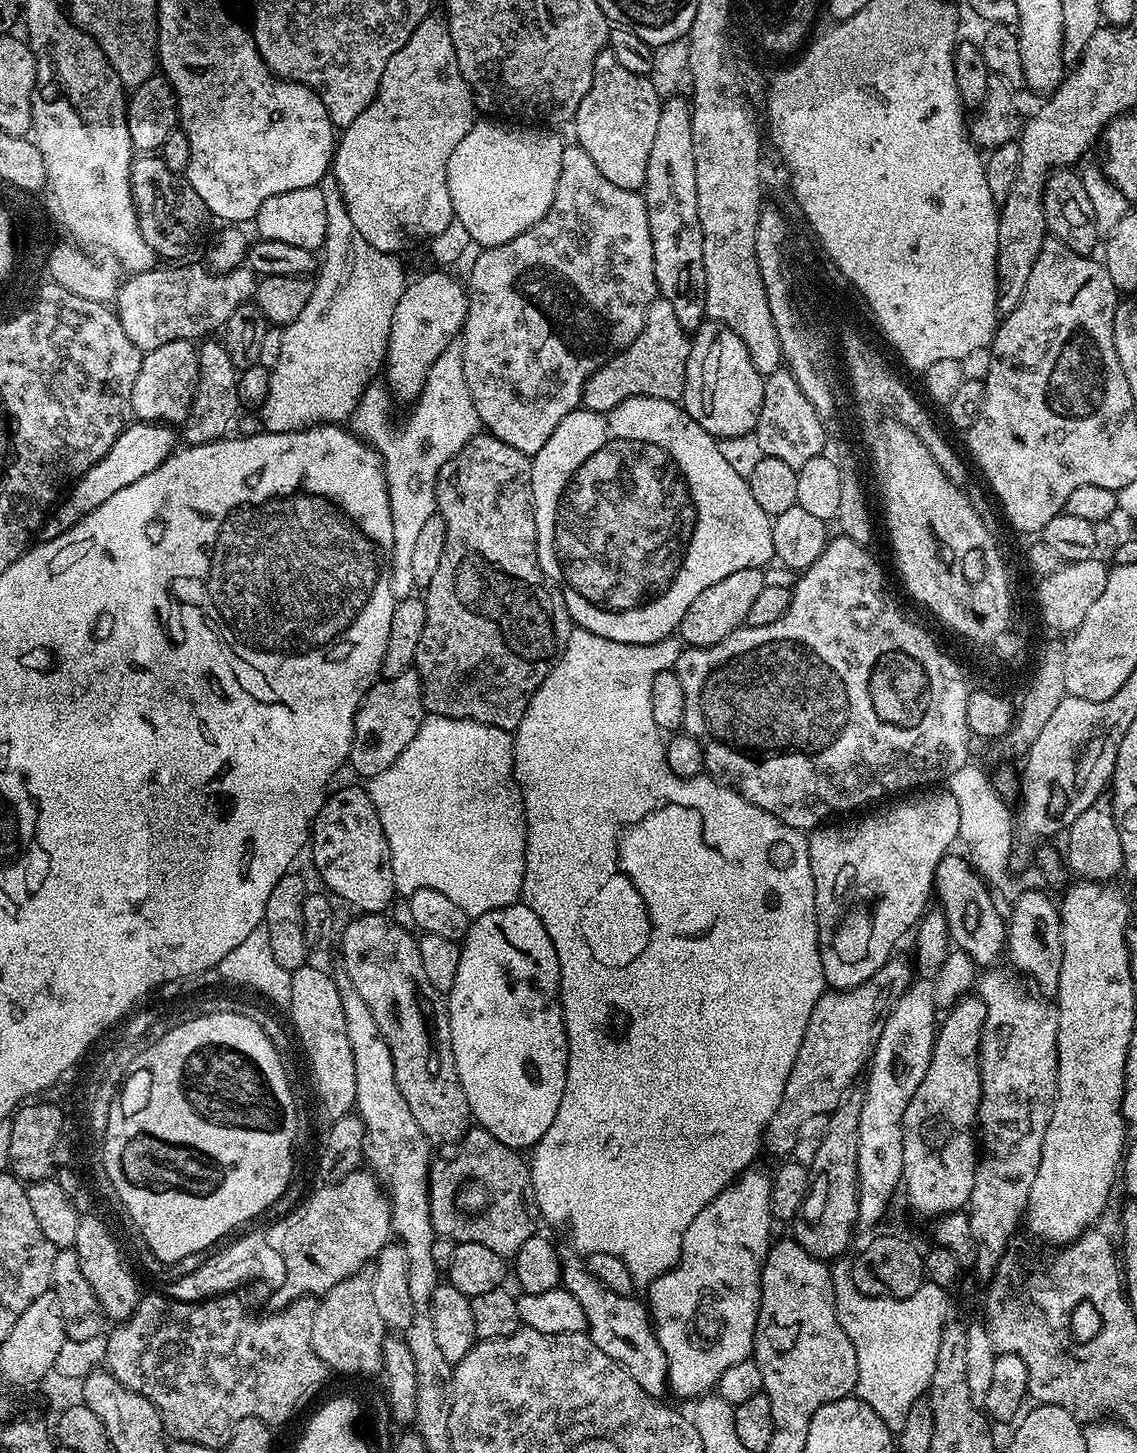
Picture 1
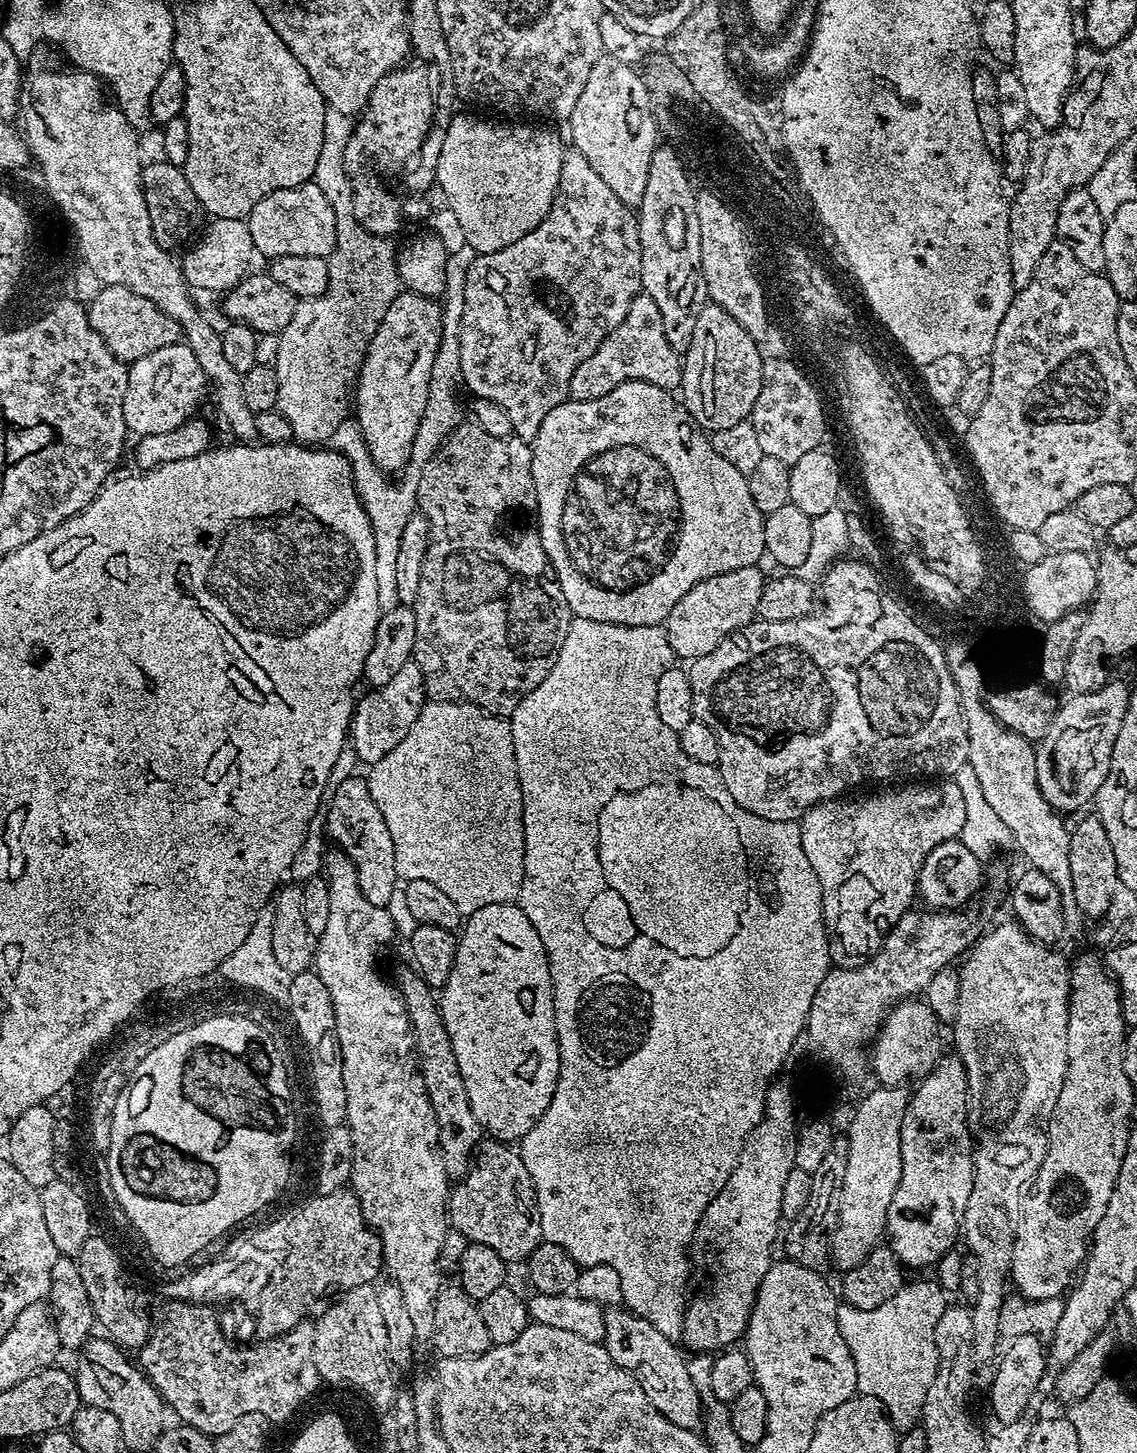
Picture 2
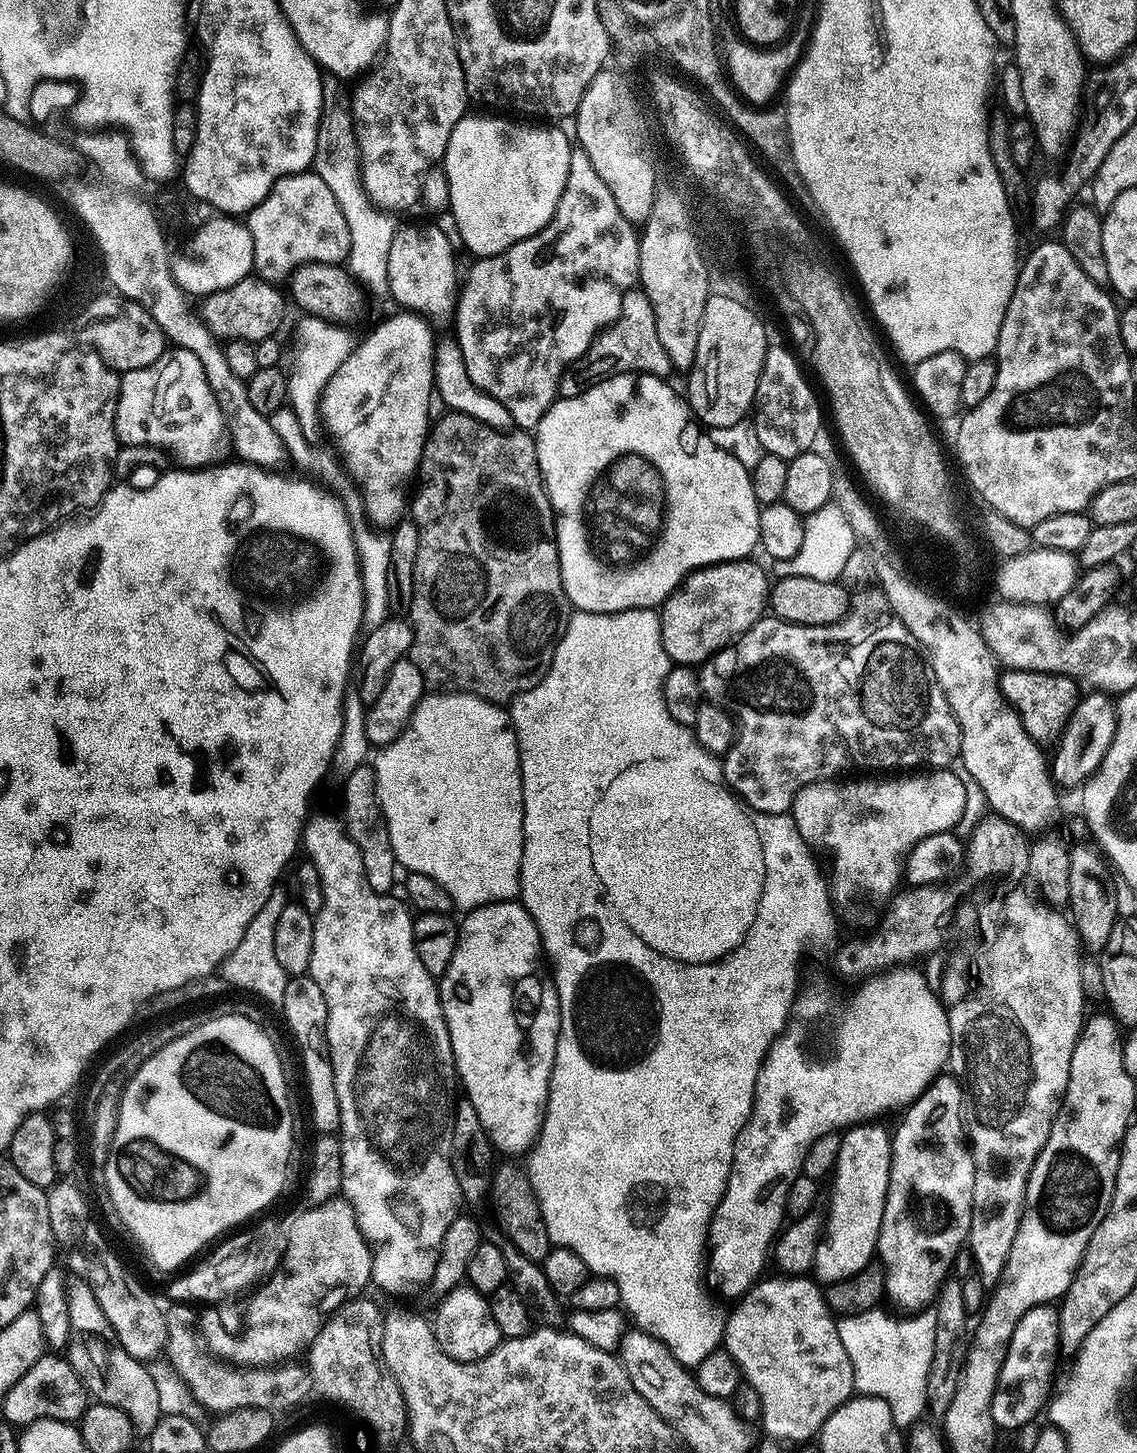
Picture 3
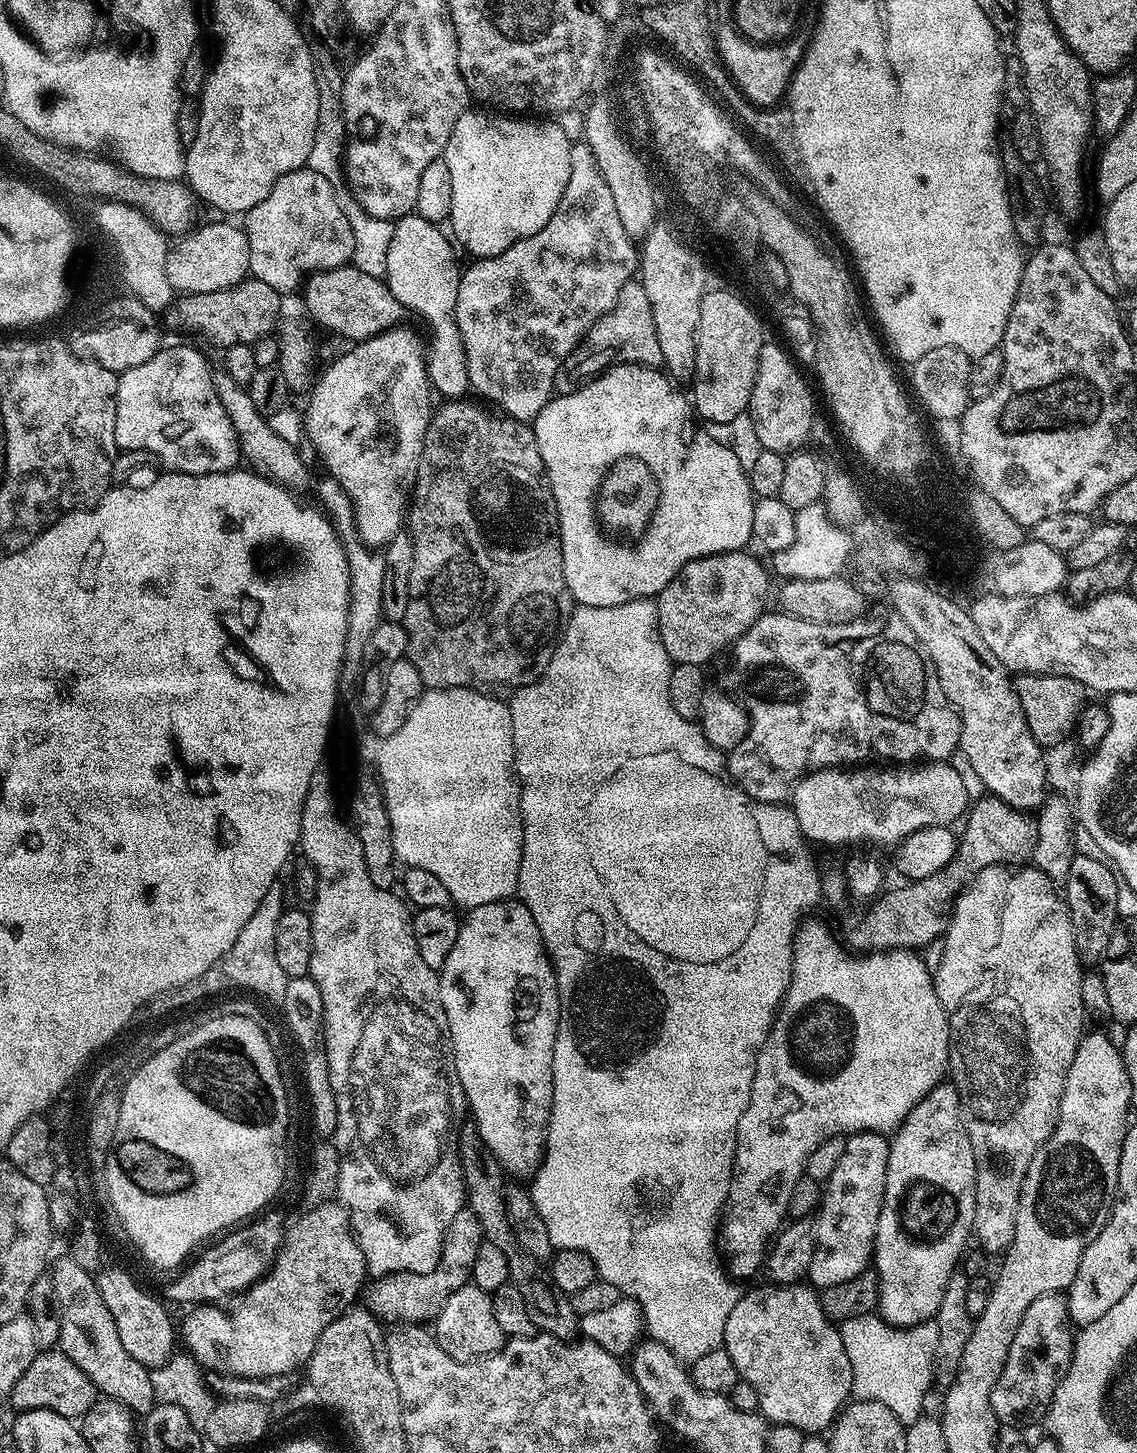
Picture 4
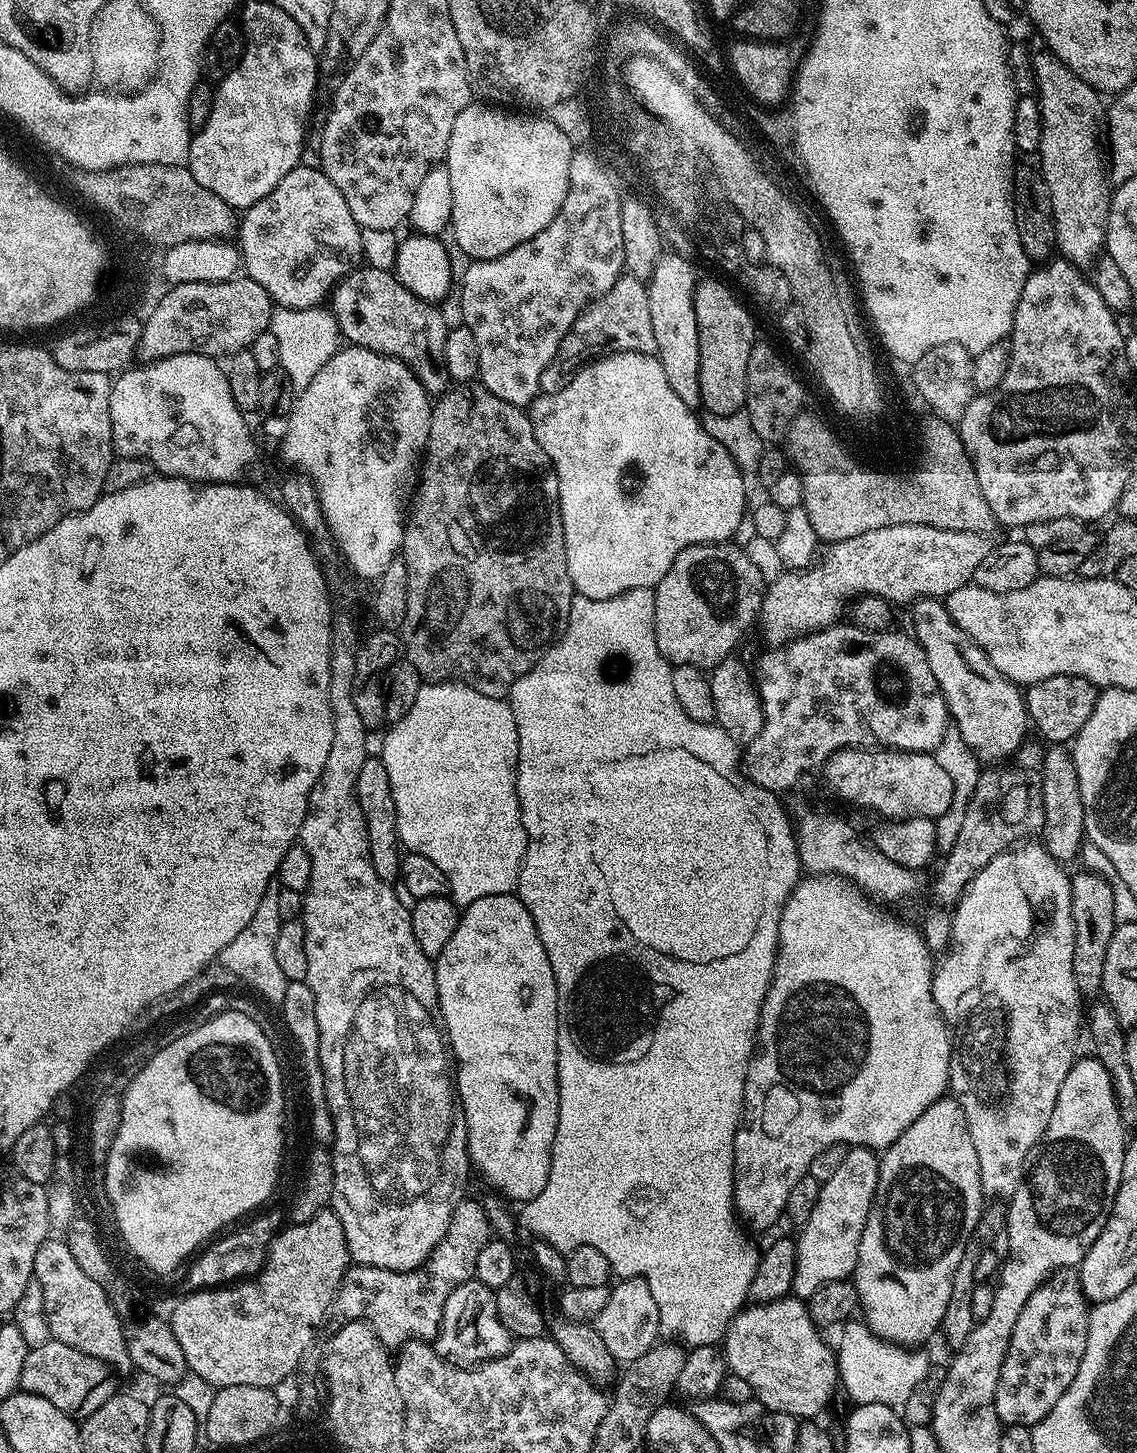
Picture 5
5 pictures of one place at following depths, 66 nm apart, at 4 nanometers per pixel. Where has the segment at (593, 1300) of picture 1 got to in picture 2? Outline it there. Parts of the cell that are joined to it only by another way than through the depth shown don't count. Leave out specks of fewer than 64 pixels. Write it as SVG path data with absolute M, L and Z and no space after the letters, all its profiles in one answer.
M623 1306L607 1309L604 1320L605 1350L610 1358L614 1358L614 1362L618 1362L618 1366L622 1366L622 1370L636 1379L638 1386L642 1386L642 1394L650 1398L654 1410L670 1418L674 1426L699 1429L702 1424L702 1392L696 1389L683 1354L672 1345L675 1344L673 1337L662 1334L662 1330L654 1330L654 1326L646 1322L646 1318Z

